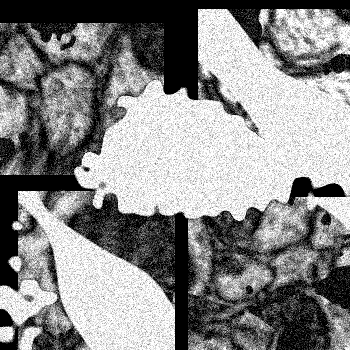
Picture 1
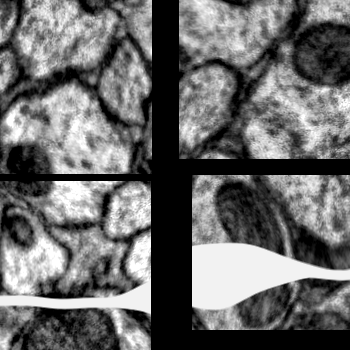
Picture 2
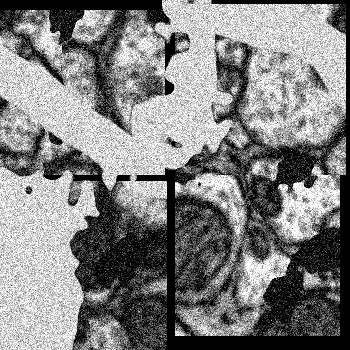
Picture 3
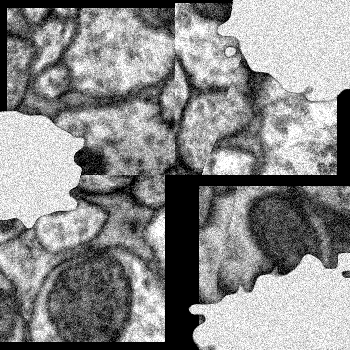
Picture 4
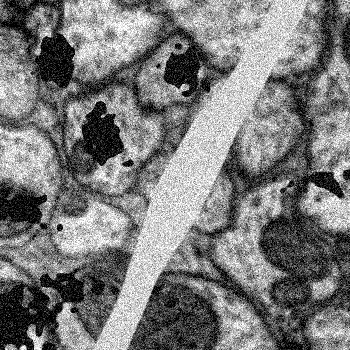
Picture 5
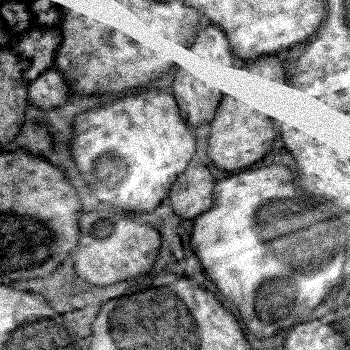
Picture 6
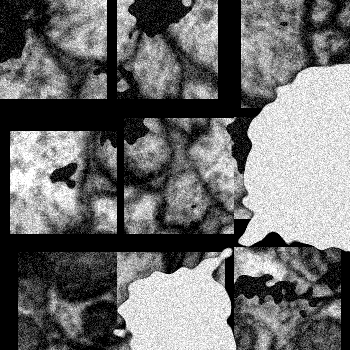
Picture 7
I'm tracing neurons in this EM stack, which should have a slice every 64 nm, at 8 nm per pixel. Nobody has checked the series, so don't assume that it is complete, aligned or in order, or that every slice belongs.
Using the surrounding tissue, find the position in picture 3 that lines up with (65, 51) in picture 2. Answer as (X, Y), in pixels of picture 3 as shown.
(292, 126)

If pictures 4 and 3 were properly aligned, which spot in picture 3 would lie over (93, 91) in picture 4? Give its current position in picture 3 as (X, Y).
(267, 146)

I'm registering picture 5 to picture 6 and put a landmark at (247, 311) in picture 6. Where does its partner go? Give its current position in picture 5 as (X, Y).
(265, 299)

